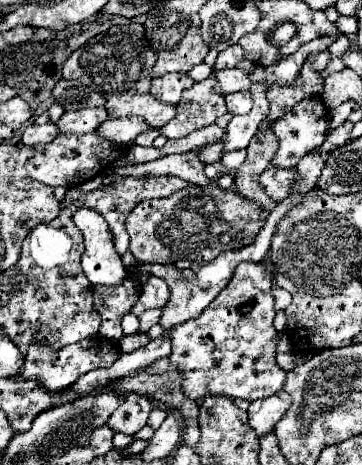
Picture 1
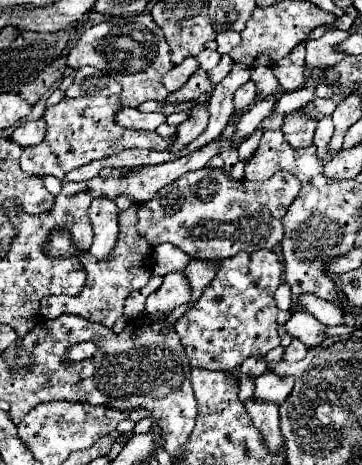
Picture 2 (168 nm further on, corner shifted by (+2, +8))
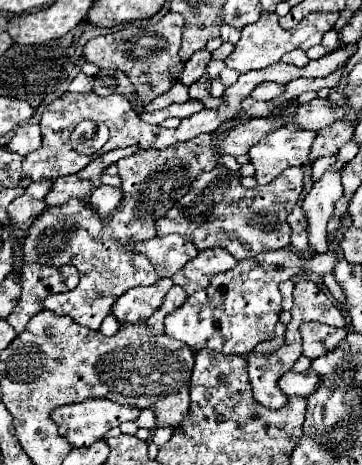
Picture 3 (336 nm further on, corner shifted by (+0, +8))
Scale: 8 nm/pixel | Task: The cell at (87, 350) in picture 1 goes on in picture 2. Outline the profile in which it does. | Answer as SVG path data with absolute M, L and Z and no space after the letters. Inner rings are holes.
M81 342L81 344L73 346L73 348L69 348L69 358L71 358L73 362L81 362L81 360L85 360L85 358L91 358L91 356L95 354L95 350L97 350L95 344L91 344L91 342Z

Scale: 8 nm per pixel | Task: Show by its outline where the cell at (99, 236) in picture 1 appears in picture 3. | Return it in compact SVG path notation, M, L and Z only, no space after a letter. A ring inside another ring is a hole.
M99 186L91 194L91 206L101 218L107 218L119 206L121 198L123 198L121 190L111 188L111 186Z

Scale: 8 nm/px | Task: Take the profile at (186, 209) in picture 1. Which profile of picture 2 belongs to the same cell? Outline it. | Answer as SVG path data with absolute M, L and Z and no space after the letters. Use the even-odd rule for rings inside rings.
M205 166L187 172L145 202L139 208L137 230L151 246L171 242L195 260L225 260L241 250L273 250L283 236L281 218L299 190L301 182L297 176L285 170L265 182L239 182L227 176L221 168Z

